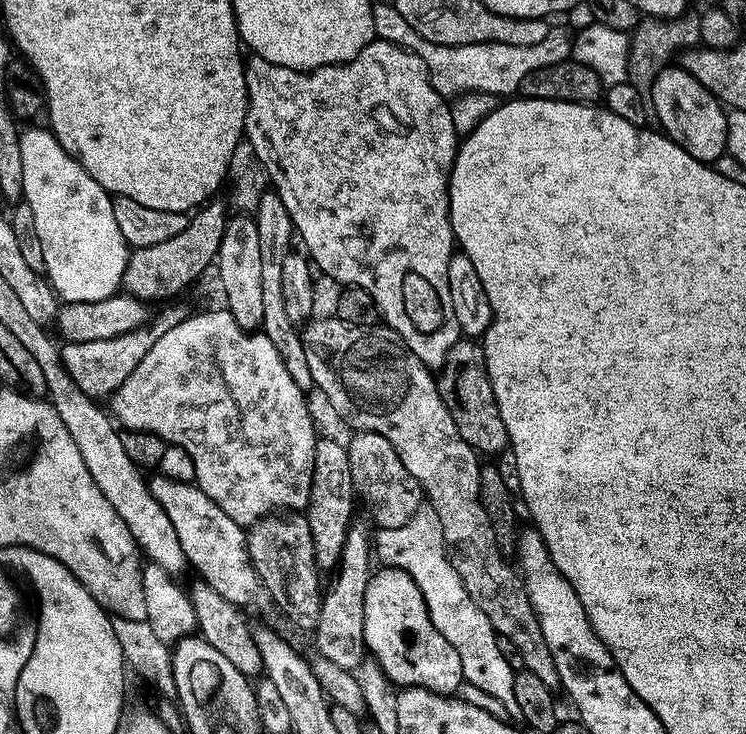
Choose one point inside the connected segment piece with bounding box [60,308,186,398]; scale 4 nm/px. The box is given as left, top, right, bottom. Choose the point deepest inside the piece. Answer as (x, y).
(99, 367)

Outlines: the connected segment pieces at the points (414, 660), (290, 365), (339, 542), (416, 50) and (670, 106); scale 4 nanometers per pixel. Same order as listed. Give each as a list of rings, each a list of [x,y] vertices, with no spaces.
[[[381,567],[379,571],[371,573],[366,586],[364,642],[367,651],[379,661],[380,668],[393,685],[404,688],[425,688],[431,692],[438,692],[442,696],[455,694],[459,684],[465,681],[461,659],[458,650],[435,628],[422,590],[415,584],[410,573],[402,569]]]
[[[274,190],[266,191],[259,201],[254,212],[254,219],[258,228],[261,253],[261,275],[263,295],[263,322],[261,331],[273,343],[278,350],[286,370],[297,382],[311,381],[312,375],[307,365],[306,352],[303,337],[295,322],[290,320],[285,309],[282,293],[282,267],[286,256],[292,252],[292,240],[294,244],[295,228],[289,211],[283,205],[279,195]]]
[[[317,439],[314,450],[314,474],[312,475],[312,489],[308,499],[306,515],[310,534],[314,538],[314,554],[316,567],[321,573],[335,569],[341,563],[344,554],[348,530],[353,527],[352,503],[357,503],[358,493],[352,483],[350,458],[348,449],[336,440]]]
[[[379,2],[372,5],[374,18],[374,33],[381,40],[389,40],[391,44],[398,44],[407,52],[413,52],[428,71],[430,82],[434,90],[445,98],[455,98],[466,92],[485,92],[497,98],[511,97],[519,93],[522,78],[526,74],[534,74],[534,70],[542,70],[546,66],[561,64],[572,55],[573,37],[564,33],[562,29],[553,27],[542,38],[542,42],[534,46],[506,46],[498,42],[485,44],[435,44],[418,35],[413,28],[398,14],[391,3]]]
[[[669,66],[659,72],[648,93],[648,100],[660,122],[659,127],[675,144],[682,146],[686,154],[703,164],[711,165],[728,147],[728,120],[725,107],[716,96],[696,78],[679,66]]]

